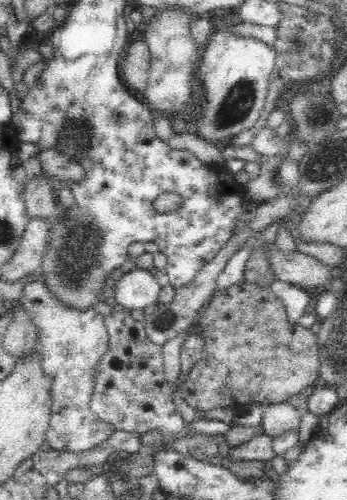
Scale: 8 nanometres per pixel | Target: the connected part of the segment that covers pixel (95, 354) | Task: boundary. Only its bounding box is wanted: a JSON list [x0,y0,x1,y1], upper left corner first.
[20,281,114,453]

